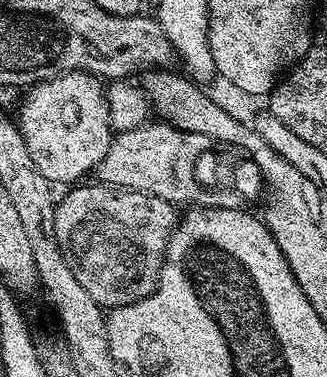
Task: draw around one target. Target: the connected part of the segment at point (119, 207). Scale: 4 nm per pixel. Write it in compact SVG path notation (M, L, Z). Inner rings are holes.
M84 185L73 186L71 189L65 190L68 192L64 196L59 196L56 212L54 213L56 240L60 243L61 247L66 249L66 258L70 269L74 273L74 277L78 277L78 282L82 284L82 289L86 289L86 293L90 293L90 297L94 297L94 301L105 309L121 307L127 303L145 299L145 297L155 291L157 283L160 282L160 270L164 264L164 254L166 253L168 238L172 236L172 231L176 228L178 222L177 208L173 204L167 203L162 197L151 195L150 193L142 193L141 191L130 191L127 187L110 187L107 185L95 185L96 187L80 186Z

